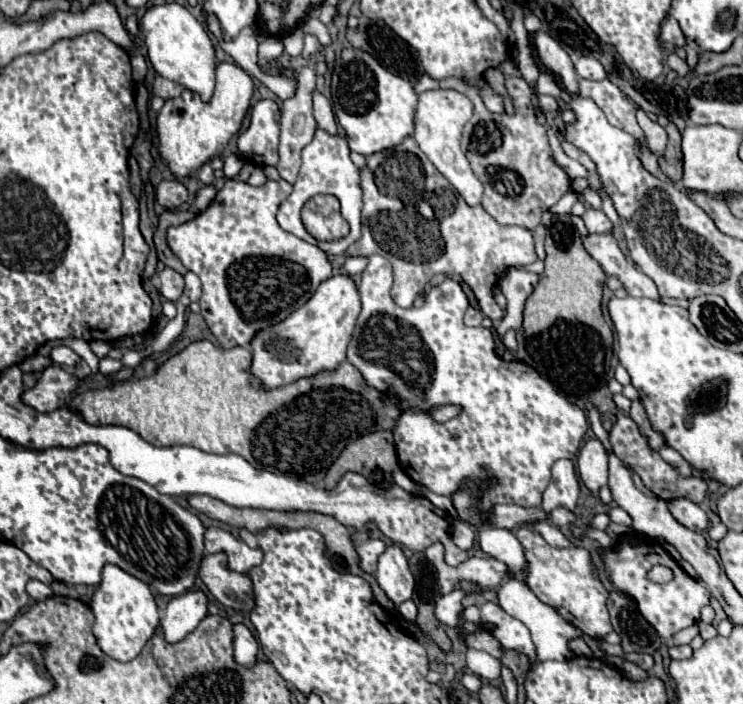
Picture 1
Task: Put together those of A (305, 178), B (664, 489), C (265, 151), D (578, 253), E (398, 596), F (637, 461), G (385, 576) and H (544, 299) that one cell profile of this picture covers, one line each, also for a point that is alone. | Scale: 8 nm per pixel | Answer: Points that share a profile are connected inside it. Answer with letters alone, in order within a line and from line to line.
A
B F
C
D H
E G

